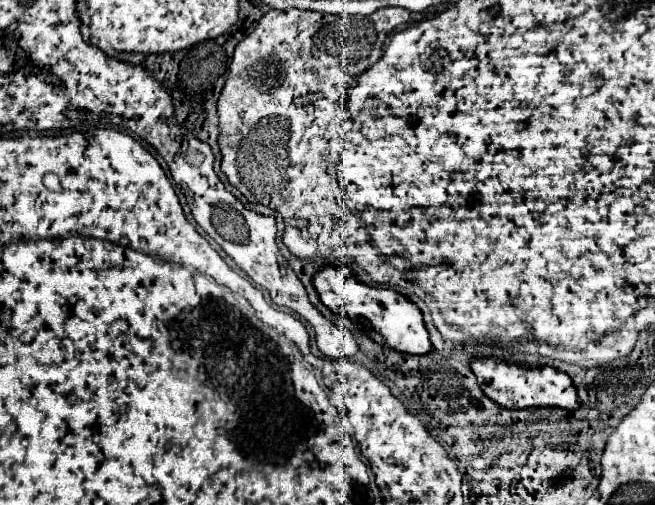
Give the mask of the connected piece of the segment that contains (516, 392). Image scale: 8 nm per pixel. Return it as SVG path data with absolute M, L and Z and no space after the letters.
M474 359L472 371L474 371L478 385L484 391L484 395L504 409L562 407L568 411L576 411L582 407L572 379L566 373L556 371L554 367L544 367L544 373L540 373L536 369L524 369L524 367L508 365L508 363L498 361L498 359Z

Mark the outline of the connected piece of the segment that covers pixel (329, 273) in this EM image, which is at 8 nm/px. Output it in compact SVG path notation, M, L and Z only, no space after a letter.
M324 267L316 273L314 287L320 295L320 301L330 311L348 315L358 325L358 329L378 345L406 355L432 353L432 343L422 321L422 311L414 303L410 303L408 297L390 289L362 285L360 281L356 281L354 273L348 267Z

